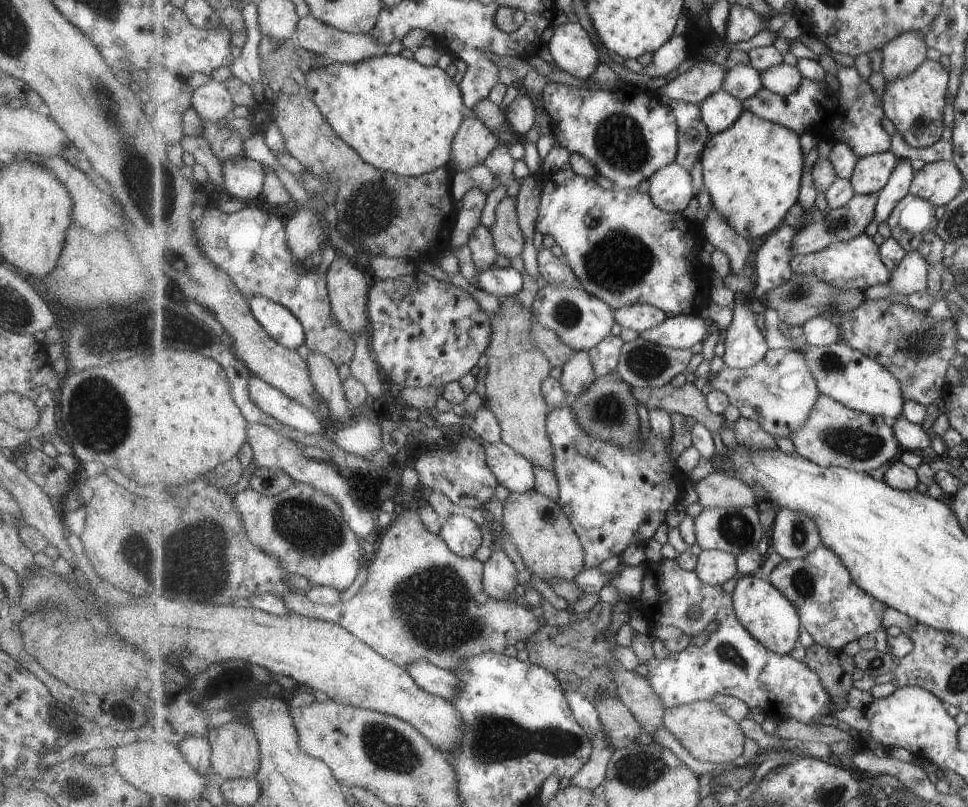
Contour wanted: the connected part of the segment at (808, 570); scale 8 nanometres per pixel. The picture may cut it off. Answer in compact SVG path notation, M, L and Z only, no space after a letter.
M823 544L805 558L782 559L767 579L797 607L802 626L813 640L832 651L841 652L845 644L881 628L886 604L857 586L849 567Z

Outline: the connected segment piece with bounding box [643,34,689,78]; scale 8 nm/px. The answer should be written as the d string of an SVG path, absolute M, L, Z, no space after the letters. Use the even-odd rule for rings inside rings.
M685 34L671 37L657 52L654 53L653 62L643 68L648 77L666 77L675 67L689 56L689 44Z

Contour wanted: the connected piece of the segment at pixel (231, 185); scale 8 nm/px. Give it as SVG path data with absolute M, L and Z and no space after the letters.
M239 157L236 161L221 162L225 188L231 196L244 198L246 201L257 198L263 192L265 170L255 160Z

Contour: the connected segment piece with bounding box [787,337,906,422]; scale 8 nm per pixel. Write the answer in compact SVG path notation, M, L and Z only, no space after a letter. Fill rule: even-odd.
M787 337L787 339L788 339L788 340L791 340L791 341L793 341L793 342L794 342L794 343L795 343L795 344L797 344L797 345L798 345L798 349L795 349L795 351L799 351L799 352L801 352L801 354L803 354L803 356L804 356L804 357L805 357L805 358L806 358L806 359L807 359L807 360L808 360L808 363L809 363L809 366L810 366L810 367L811 367L811 370L812 370L812 373L813 373L813 374L814 374L814 375L815 375L815 378L816 378L816 379L817 379L817 382L818 382L818 383L819 383L819 386L820 386L820 392L821 392L821 393L823 393L823 394L826 394L826 395L827 395L827 396L830 396L830 397L831 397L831 398L834 398L834 399L835 399L835 400L837 400L837 402L841 402L841 404L844 404L844 405L845 405L845 406L848 406L848 407L849 407L849 408L852 408L852 409L855 409L855 410L856 410L856 411L863 411L863 412L866 412L866 413L869 413L869 414L872 414L872 415L873 415L873 416L882 416L882 417L884 417L884 418L885 418L885 419L886 419L886 420L890 420L890 421L891 421L891 422L892 422L892 421L894 421L894 420L895 420L895 419L896 419L896 418L897 418L897 417L900 417L900 416L901 416L901 410L903 410L903 404L905 404L905 401L906 401L906 400L905 400L905 399L904 399L904 390L903 390L903 388L902 388L902 384L901 384L901 381L900 381L900 380L899 380L899 379L898 379L898 378L897 378L897 377L896 377L896 376L895 376L895 375L894 375L894 374L893 374L893 373L892 373L892 372L891 372L891 371L890 371L890 370L889 370L889 369L888 369L888 368L887 368L887 367L886 367L886 366L883 366L883 365L882 365L882 364L881 364L881 363L880 363L880 362L877 362L877 361L876 361L876 360L875 360L875 359L874 359L874 358L869 358L869 357L868 357L868 356L867 356L867 355L866 355L866 354L865 354L865 353L864 353L864 352L861 352L861 351L860 351L860 350L857 350L857 349L854 349L854 348L853 348L853 347L850 347L850 346L847 346L847 344L845 344L845 343L844 343L844 342L841 342L841 343L833 343L833 344L830 344L830 345L825 345L825 346L819 346L819 345L809 345L809 344L807 344L807 343L806 343L806 345L807 345L807 348L806 348L806 349L805 349L805 350L804 350L804 351L803 351L803 352L802 352L802 351L800 351L800 345L801 345L801 344L802 344L802 342L803 342L803 340L802 340L802 338L799 338L799 339L797 339L797 338L796 338L796 339L791 339L791 338L789 338L789 337Z

